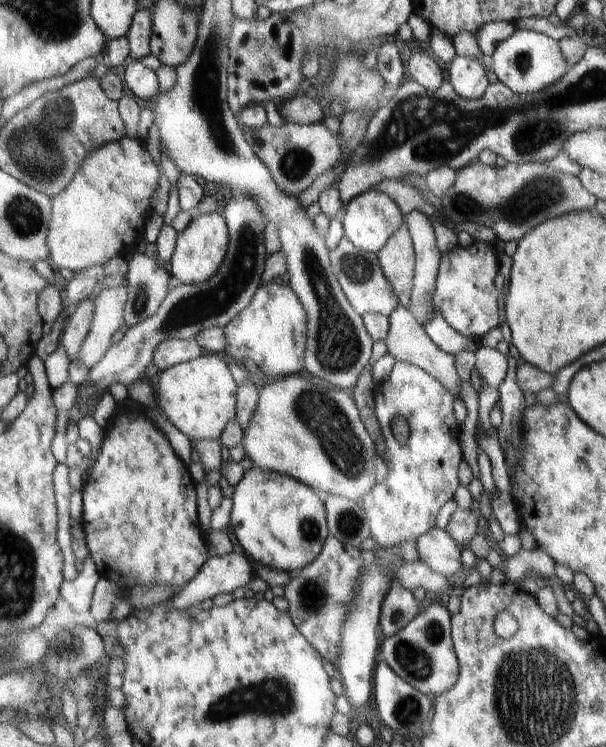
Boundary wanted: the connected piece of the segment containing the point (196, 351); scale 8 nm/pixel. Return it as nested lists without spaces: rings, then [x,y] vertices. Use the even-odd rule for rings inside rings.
[[[171,338],[161,343],[154,354],[154,364],[159,371],[167,370],[181,363],[186,363],[207,354],[196,338]]]

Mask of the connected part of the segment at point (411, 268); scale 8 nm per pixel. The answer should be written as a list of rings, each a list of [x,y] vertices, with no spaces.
[[[406,224],[388,240],[385,248],[378,252],[378,257],[400,304],[411,308],[416,278],[416,249]]]

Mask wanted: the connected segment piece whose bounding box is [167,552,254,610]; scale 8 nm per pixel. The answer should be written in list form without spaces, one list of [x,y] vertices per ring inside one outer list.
[[[231,553],[215,555],[187,586],[184,586],[173,598],[167,600],[173,607],[187,610],[200,605],[219,593],[232,593],[235,589],[246,587],[254,578],[254,570],[249,556]]]

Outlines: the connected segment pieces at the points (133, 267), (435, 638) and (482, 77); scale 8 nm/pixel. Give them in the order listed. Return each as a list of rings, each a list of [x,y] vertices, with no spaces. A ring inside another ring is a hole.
[[[134,254],[126,258],[126,281],[131,286],[124,308],[124,322],[134,327],[160,309],[172,289],[175,276],[159,267],[149,254]]]
[[[426,601],[423,610],[395,636],[382,638],[379,655],[396,673],[417,690],[437,698],[456,686],[460,662],[452,637],[452,612],[436,602]]]
[[[459,54],[450,64],[448,78],[458,95],[469,100],[482,99],[491,83],[486,64],[481,59]]]

